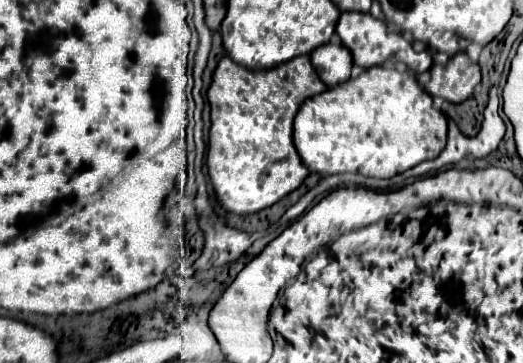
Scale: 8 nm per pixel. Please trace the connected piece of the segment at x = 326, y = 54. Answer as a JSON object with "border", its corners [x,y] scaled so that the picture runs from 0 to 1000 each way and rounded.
{"border":[[[637,113],[625,124],[614,124],[595,146],[595,174],[602,179],[602,196],[610,201],[614,223],[625,240],[641,240],[671,212],[671,185],[675,185],[675,157],[671,140]]]}

